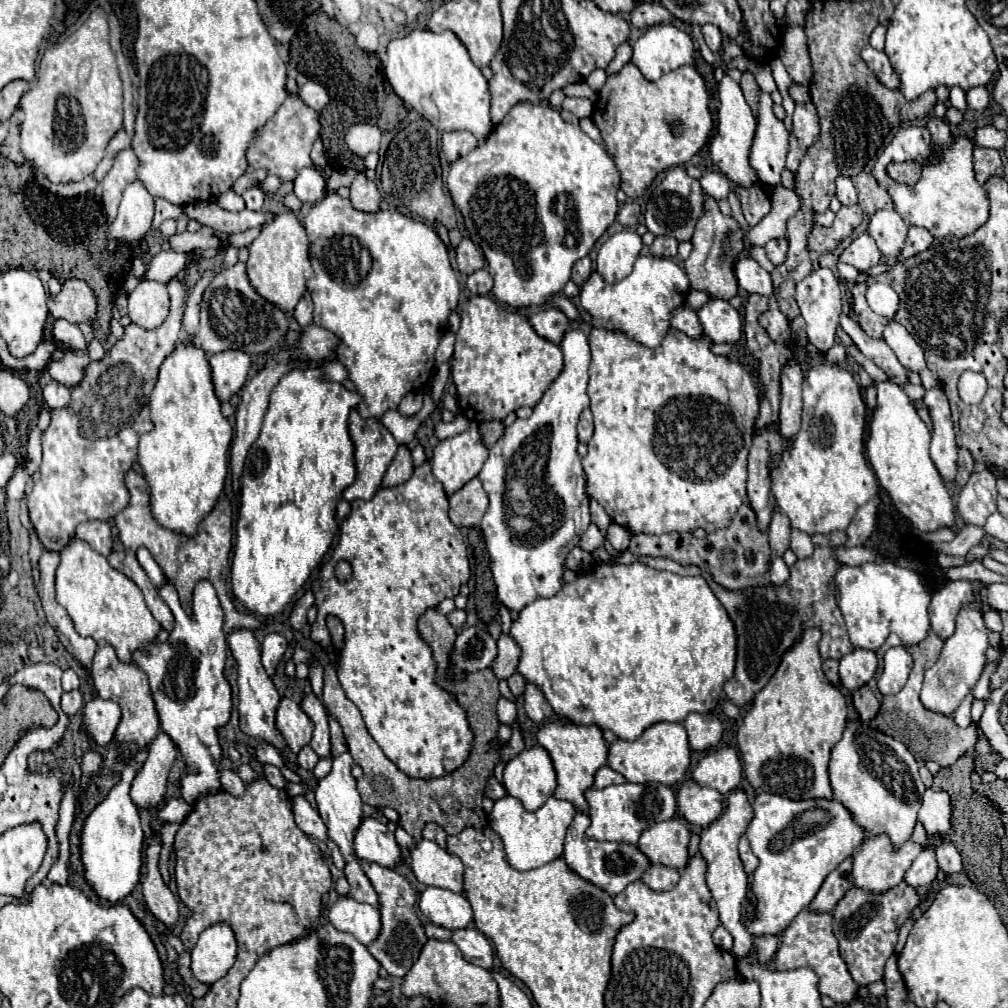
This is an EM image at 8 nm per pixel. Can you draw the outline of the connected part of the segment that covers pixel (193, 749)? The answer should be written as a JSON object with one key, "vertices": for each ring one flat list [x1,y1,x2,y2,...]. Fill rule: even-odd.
{"vertices":[[206,580,198,582,194,588,192,616,186,616,184,608,180,606,178,592,170,582,166,582,158,592,174,614,174,630,166,644,150,644,148,654,136,652,134,662,148,674,162,730,174,740,182,758,186,760,186,776,180,782,180,792,188,804,194,804,198,798,222,788,218,782,218,762,222,758,222,748,218,744,216,728,228,722,232,710,232,692,224,678,224,616,216,590]]}

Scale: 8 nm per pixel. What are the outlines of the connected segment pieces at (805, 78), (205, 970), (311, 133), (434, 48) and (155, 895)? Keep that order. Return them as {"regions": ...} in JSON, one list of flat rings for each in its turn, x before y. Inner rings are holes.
{"regions":[[[790,26,788,28,788,32,784,34,784,44,780,46,778,56,795,83,808,85,812,78,812,64,810,64,810,56,808,56,804,27]],[[214,924,206,928,192,948,192,974,198,982,214,984,224,978,236,960,236,938,230,926]],[[288,96,286,102,266,122,266,126,260,130,258,138,248,148,248,164,256,170,266,168,268,174,280,176,282,182,294,180,302,168,312,166,310,150,312,150,314,140,318,138,318,132,320,132,318,114,312,108,308,108,298,96]],[[414,28,410,34,402,38,394,38,388,42,386,50,386,64,384,72,388,82,392,84,394,92,402,98,406,106,416,108,426,120,430,120,438,132,444,130,470,130,476,138,486,136,492,130,490,122,490,92,488,82,482,76,480,68,476,68,470,60,470,54,466,46,458,40,454,32,432,32,428,28]],[[152,832,152,836,148,836,146,840,146,850,144,850,144,858,146,858,146,876,142,880,144,900,148,910,160,922,172,926,178,920,178,902,174,894,168,890,168,886,164,886,162,882,162,876,158,872,158,856,160,856,160,842]]]}

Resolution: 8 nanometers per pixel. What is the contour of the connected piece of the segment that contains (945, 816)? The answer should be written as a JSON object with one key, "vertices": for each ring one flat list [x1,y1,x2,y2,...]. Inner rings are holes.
{"vertices":[[926,790,922,808,918,812,918,820,924,824,928,834,944,836,950,830,950,796,948,792]]}

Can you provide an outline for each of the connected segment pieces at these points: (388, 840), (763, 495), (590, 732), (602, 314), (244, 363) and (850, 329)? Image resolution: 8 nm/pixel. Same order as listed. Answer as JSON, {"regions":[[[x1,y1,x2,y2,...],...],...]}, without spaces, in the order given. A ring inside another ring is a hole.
{"regions":[[[374,818,362,820,354,838,354,852,360,860,376,862,384,868,394,868,404,862,394,832,390,832,386,824]],[[764,430,754,434,748,458,748,500,756,512,756,526,760,532,768,530,776,500,772,500,770,464,776,464,782,454,782,438,778,430]],[[558,718,544,722,538,730,538,742,542,748,548,750,556,776,558,776,558,788,554,792,556,798,572,802,580,812,588,810,588,804,584,800,584,792,594,784,594,774,600,766,606,764,608,756,608,744,602,738,602,730,596,724,584,726,584,724,574,724,570,720]],[[640,256,628,278,606,284,596,272,588,278,580,292,580,304,592,314,590,324,604,330,622,330,644,346,658,346,670,328,670,312,686,300,690,288,686,272,670,258]],[[228,350,212,356,210,366,216,396,222,402,228,402,230,396,236,394,246,384,252,366,252,356,240,350]],[[842,314,840,316,840,326,842,330,854,340,854,344,860,348,860,352,872,360,878,368,882,368,888,378,896,384,906,384,908,382,908,374,906,374,906,368,898,362,896,354,888,348,888,344,884,340,874,340,870,338,850,316]]]}

